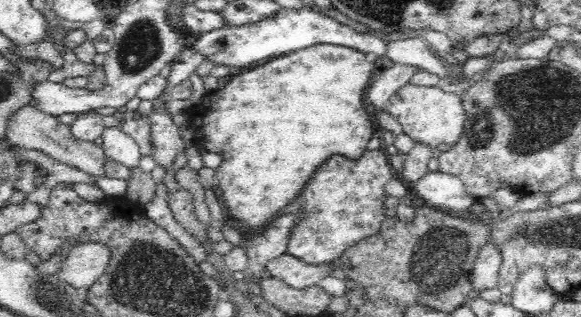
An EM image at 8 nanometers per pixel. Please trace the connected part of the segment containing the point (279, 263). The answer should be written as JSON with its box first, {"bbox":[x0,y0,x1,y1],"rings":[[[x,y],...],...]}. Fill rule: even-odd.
{"bbox":[266,252,331,289],"rings":[[[287,252],[266,264],[266,270],[272,277],[278,278],[291,288],[297,289],[315,285],[321,278],[325,278],[331,269],[331,262],[321,264],[321,266],[311,266]]]}

